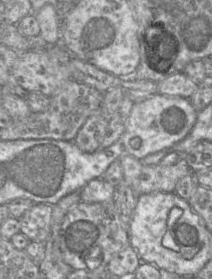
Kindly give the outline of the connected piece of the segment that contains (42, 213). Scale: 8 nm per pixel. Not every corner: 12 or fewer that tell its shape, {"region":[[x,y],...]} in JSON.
{"region":[[35,203],[20,218],[20,233],[45,242],[53,205]]}

